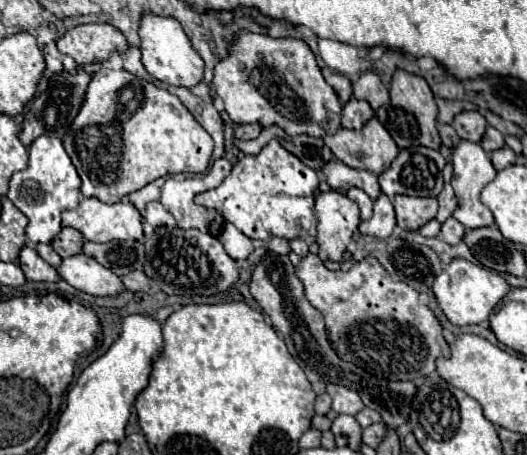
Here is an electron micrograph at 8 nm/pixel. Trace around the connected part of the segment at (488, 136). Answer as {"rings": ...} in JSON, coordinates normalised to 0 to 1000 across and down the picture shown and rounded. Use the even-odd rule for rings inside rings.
{"rings":[[[926,277],[922,290],[918,290],[918,299],[915,299],[915,308],[911,308],[911,321],[915,321],[926,338],[937,334],[937,330],[945,330],[945,325],[953,325],[953,321],[956,321],[956,299],[953,299],[953,290],[945,290],[941,281]]]}

